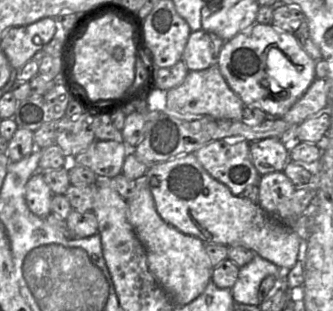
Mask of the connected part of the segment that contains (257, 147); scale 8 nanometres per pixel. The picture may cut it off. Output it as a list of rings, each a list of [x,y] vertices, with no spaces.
[[[265,138],[250,142],[251,160],[260,176],[283,171],[290,161],[289,143],[279,138]]]

